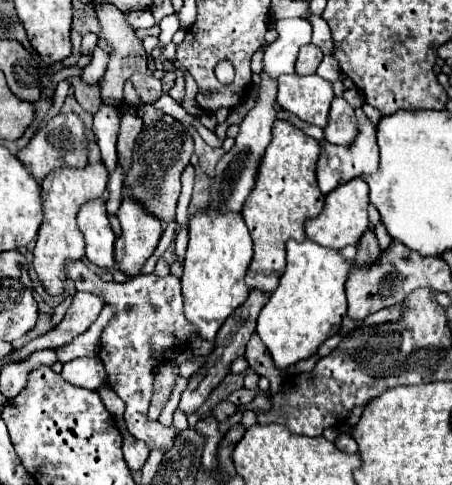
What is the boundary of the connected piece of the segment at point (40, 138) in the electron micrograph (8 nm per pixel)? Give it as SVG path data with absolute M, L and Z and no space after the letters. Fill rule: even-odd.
M58 113L54 115L28 143L28 147L24 147L18 153L18 159L22 161L22 165L26 165L32 173L32 177L40 183L46 175L50 175L52 171L60 169L60 167L74 167L74 169L82 169L88 165L88 135L84 131L84 121L76 115L76 113Z

